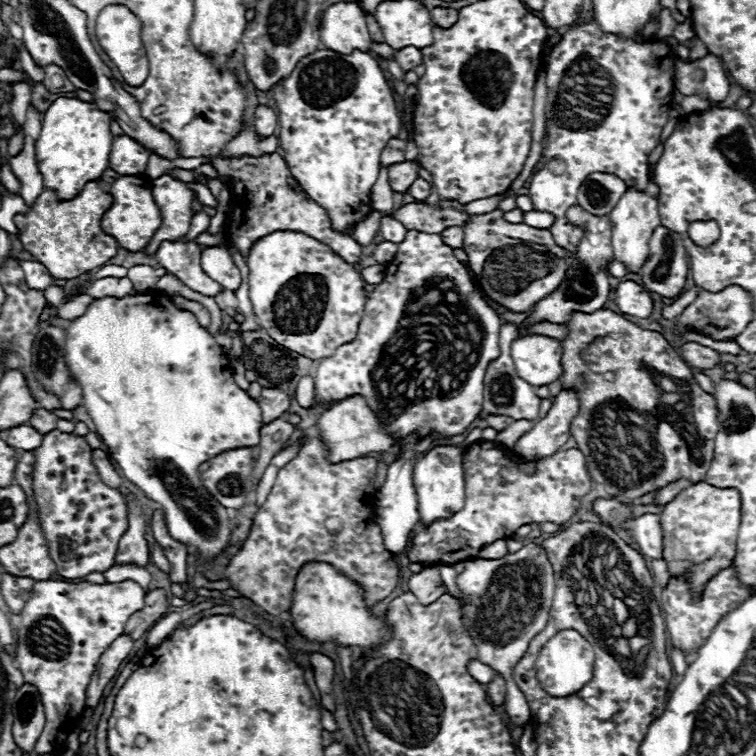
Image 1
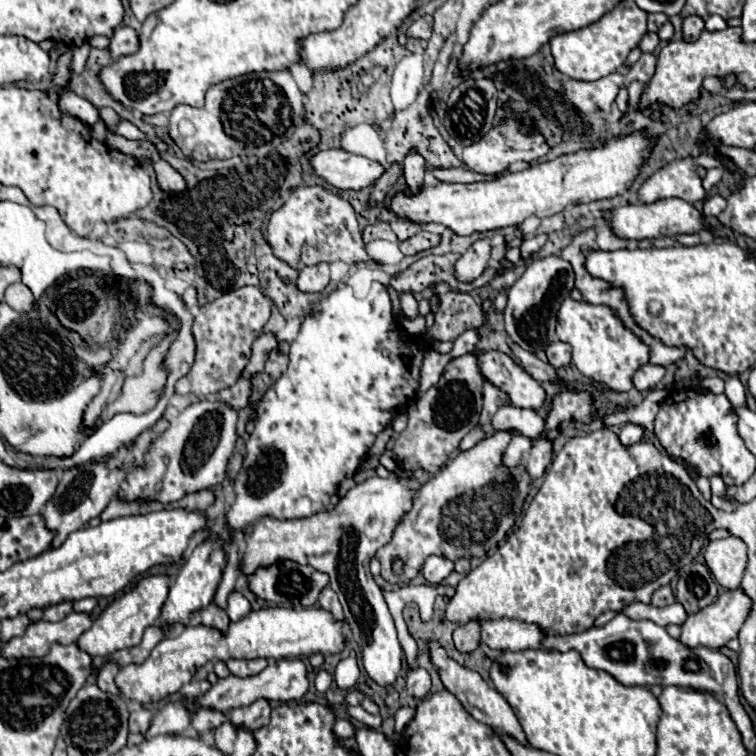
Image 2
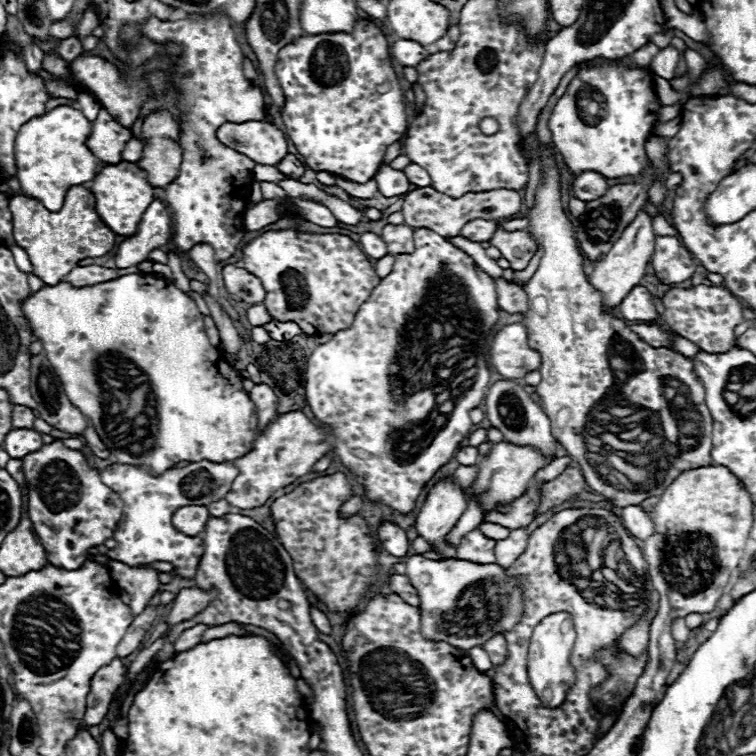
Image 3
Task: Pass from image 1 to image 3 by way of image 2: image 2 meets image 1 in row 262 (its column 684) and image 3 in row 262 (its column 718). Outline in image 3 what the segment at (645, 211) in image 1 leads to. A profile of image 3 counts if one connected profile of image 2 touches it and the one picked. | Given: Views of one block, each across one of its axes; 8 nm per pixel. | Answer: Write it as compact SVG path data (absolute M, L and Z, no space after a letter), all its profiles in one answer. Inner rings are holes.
M642 212L634 218L634 222L622 232L620 240L616 240L616 244L610 248L610 252L596 260L588 280L590 284L602 294L602 304L606 310L612 310L614 306L620 304L620 300L624 300L624 296L642 280L648 260L654 254L654 230L652 230L652 216Z

